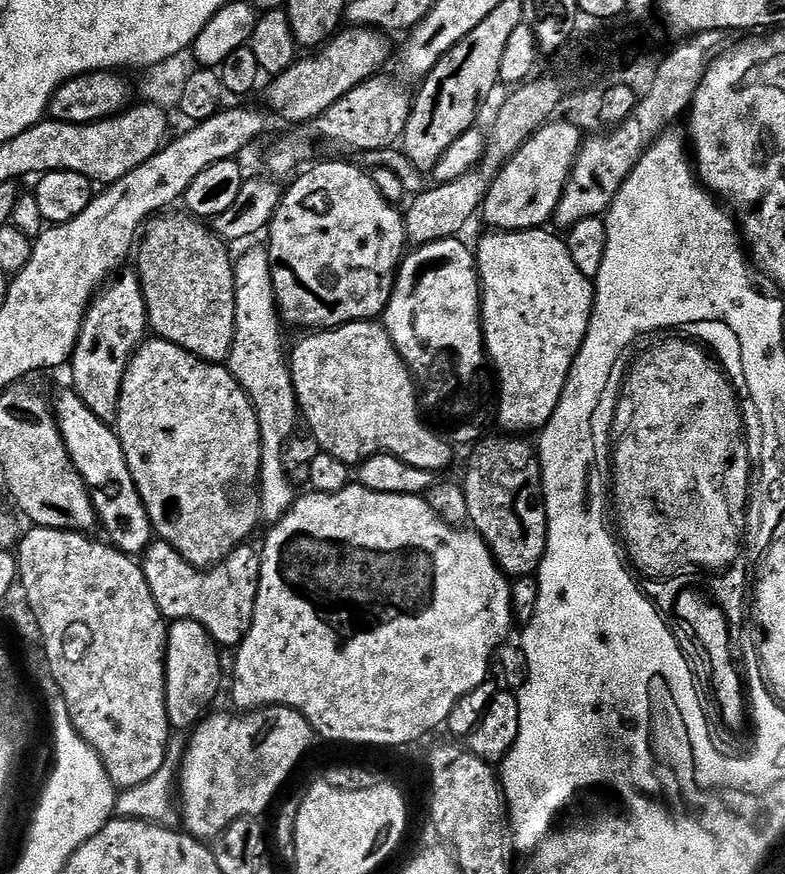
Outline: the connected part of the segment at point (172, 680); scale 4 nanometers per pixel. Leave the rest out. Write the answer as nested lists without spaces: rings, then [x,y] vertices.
[[[174,620],[167,625],[164,642],[164,716],[173,729],[191,729],[205,715],[208,703],[220,688],[220,656],[218,645],[201,624],[193,620]]]

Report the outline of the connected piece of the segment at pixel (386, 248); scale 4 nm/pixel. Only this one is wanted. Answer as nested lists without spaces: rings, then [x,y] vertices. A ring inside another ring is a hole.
[[[336,160],[333,164],[316,164],[309,172],[302,173],[281,195],[280,205],[276,208],[276,213],[272,215],[272,223],[266,229],[266,237],[268,236],[266,251],[268,264],[272,268],[272,288],[276,292],[276,307],[279,315],[285,321],[288,319],[290,323],[304,328],[300,330],[323,330],[334,328],[337,324],[352,324],[356,320],[372,320],[379,317],[383,313],[384,307],[388,305],[390,277],[399,269],[401,259],[406,252],[405,213],[393,201],[387,200],[380,193],[378,186],[374,186],[371,175],[363,167],[353,164],[343,164],[342,161]]]

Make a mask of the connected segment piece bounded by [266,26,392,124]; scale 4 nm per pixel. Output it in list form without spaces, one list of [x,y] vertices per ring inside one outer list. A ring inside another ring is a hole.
[[[350,26],[332,38],[316,52],[318,54],[293,61],[286,71],[271,79],[266,100],[269,108],[284,121],[309,123],[356,85],[375,75],[392,54],[389,37],[377,29]]]

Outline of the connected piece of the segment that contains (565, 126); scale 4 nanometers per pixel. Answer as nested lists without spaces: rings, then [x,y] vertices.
[[[556,118],[541,125],[521,148],[505,162],[504,168],[490,180],[491,184],[482,205],[482,215],[484,214],[484,220],[490,226],[489,229],[501,232],[522,232],[526,228],[547,225],[547,220],[549,222],[555,215],[556,206],[568,182],[569,172],[575,166],[581,143],[581,130],[569,124],[564,118]]]

